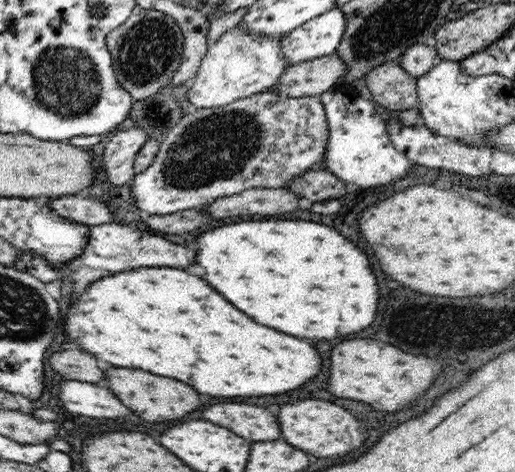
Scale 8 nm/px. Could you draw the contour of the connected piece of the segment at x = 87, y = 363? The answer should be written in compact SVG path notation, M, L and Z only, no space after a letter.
M58 351L50 357L50 367L55 373L62 375L64 380L76 379L76 381L88 381L96 383L104 379L102 369L98 367L98 361L82 351Z

